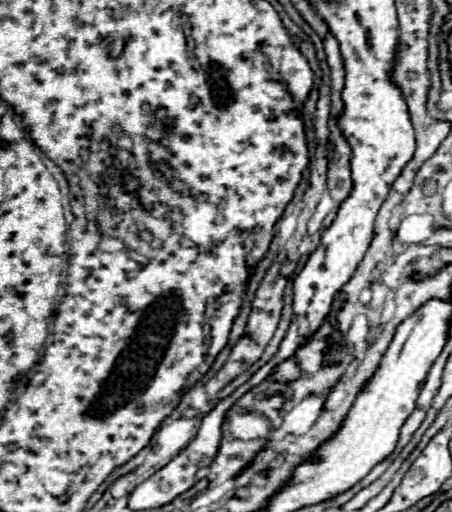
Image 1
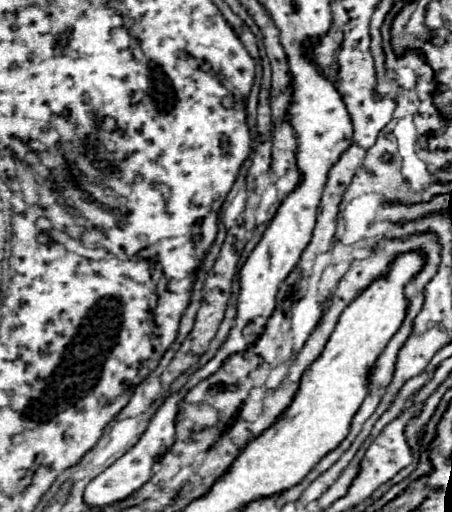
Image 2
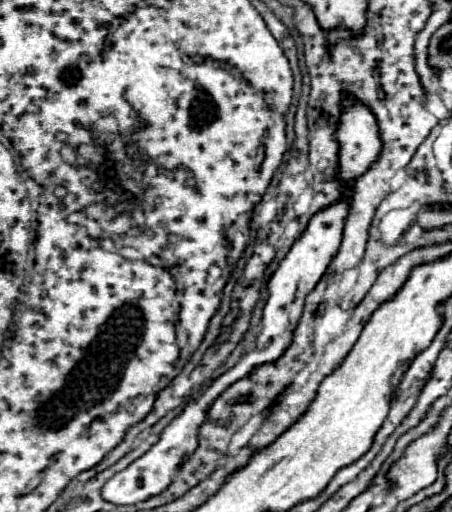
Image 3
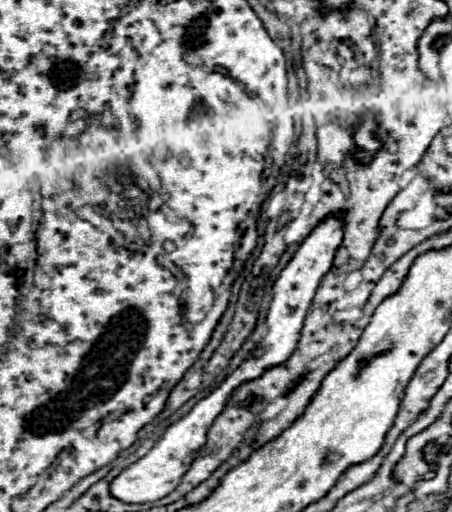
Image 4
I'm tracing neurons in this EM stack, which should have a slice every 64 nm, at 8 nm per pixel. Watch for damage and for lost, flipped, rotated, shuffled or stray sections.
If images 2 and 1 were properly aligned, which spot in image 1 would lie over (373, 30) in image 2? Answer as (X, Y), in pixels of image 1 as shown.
(436, 43)

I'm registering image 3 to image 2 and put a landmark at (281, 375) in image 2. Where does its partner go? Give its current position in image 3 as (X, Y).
(302, 386)

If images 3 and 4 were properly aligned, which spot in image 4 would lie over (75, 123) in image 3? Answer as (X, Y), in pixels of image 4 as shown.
(70, 124)

